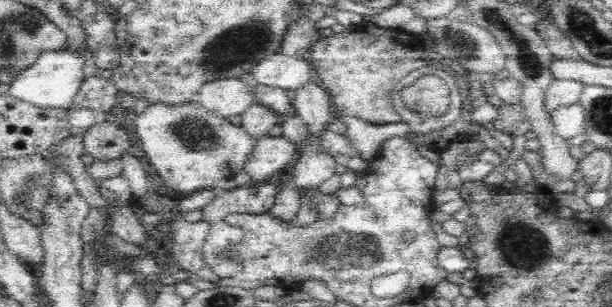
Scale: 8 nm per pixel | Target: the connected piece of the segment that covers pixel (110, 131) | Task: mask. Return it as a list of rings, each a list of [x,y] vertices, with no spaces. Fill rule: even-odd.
[[[107,117],[88,126],[81,137],[84,152],[91,154],[95,160],[122,156],[125,149],[132,146],[124,126],[109,121]]]

